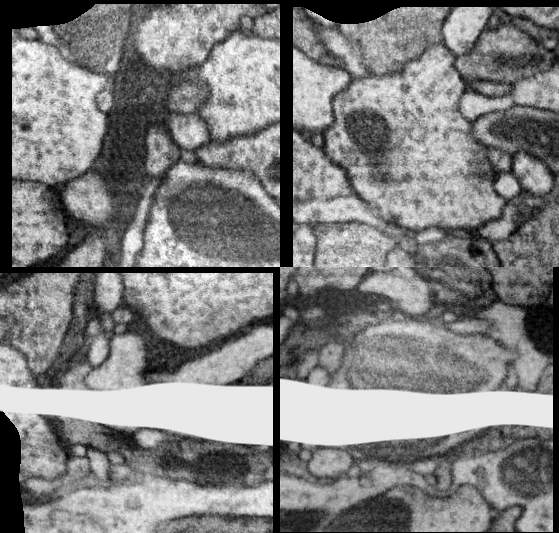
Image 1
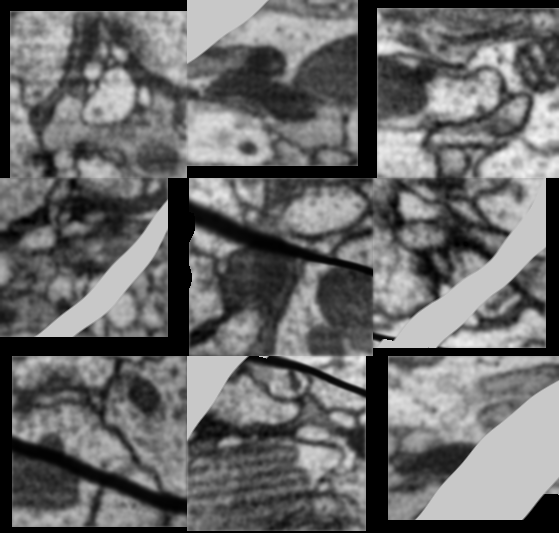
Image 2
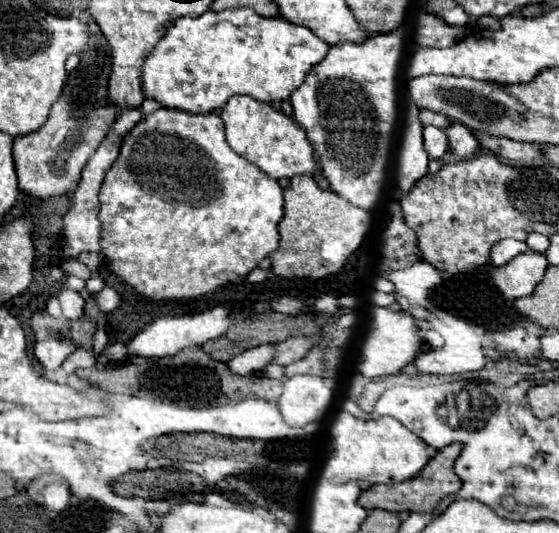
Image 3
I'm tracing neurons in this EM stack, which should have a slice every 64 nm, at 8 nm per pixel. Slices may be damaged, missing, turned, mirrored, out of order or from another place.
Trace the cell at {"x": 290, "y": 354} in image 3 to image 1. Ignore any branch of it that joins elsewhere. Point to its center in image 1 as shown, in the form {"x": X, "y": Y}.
{"x": 331, "y": 357}

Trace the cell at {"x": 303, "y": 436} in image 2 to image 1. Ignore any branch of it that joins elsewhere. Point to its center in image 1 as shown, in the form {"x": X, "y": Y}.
{"x": 463, "y": 326}

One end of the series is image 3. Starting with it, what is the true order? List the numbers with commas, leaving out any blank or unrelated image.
3, 1, 2

